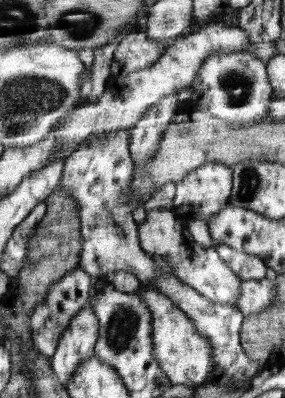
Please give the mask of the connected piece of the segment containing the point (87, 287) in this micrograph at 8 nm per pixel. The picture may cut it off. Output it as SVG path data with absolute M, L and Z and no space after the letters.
M75 267L73 271L52 283L52 286L48 289L46 299L36 305L27 322L27 327L31 331L31 337L37 351L49 358L56 353L61 335L67 330L72 318L75 318L80 309L89 302L90 290L92 289L93 277L81 267Z

